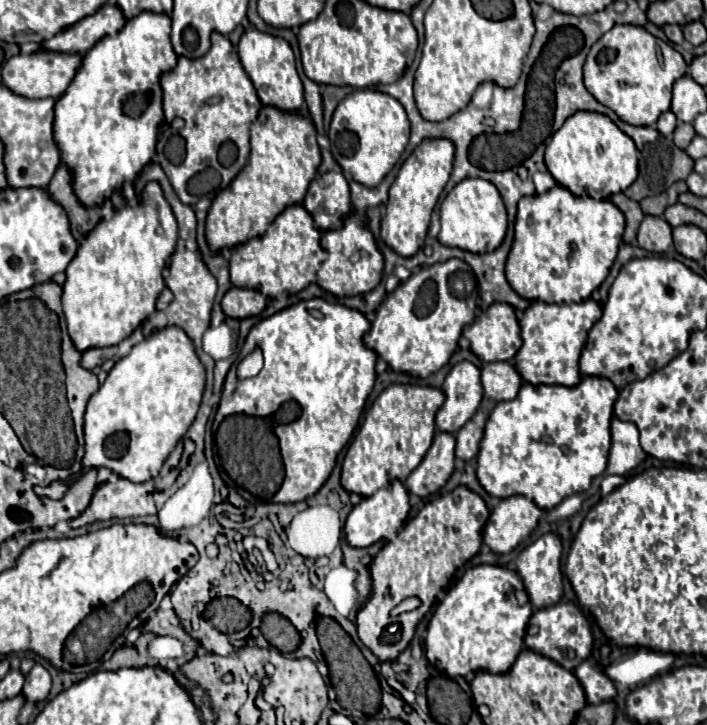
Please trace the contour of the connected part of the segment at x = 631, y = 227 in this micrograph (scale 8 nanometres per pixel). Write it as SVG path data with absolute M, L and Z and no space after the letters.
M618 192L618 194L612 194L610 200L624 212L626 216L626 232L624 232L624 242L626 244L632 244L636 240L636 234L638 234L638 226L644 218L644 212L640 208L640 204L636 200L630 200L624 192Z

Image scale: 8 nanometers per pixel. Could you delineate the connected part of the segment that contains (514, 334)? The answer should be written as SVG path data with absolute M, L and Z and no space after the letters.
M494 302L484 310L478 320L464 328L464 336L482 362L512 360L522 346L514 308L506 302Z

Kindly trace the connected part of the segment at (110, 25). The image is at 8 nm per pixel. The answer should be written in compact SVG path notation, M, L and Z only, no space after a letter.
M106 4L96 14L72 24L72 28L56 34L52 40L42 42L42 48L56 48L56 52L86 54L100 38L116 34L124 28L126 18L118 6Z

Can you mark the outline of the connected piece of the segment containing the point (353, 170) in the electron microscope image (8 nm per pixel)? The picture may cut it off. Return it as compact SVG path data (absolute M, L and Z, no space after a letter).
M354 90L334 110L328 138L334 160L360 184L376 186L402 156L410 136L404 106L380 90Z

